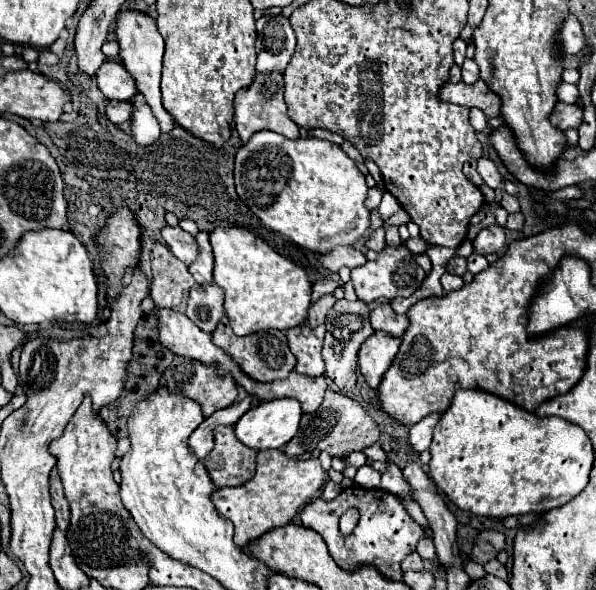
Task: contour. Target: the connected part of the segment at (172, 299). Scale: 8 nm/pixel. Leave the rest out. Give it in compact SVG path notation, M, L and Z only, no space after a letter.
M154 241L150 245L150 265L152 265L152 287L150 295L156 307L174 309L184 299L184 293L196 283L184 263L180 263L166 245Z

